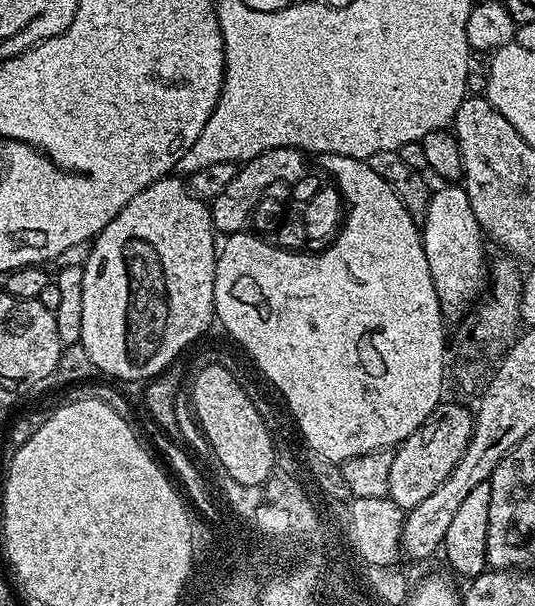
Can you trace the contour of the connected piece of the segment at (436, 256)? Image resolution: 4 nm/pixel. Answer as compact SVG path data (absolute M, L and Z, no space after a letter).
M441 183L432 190L427 203L427 211L420 222L421 242L427 255L427 267L431 267L431 283L435 283L435 295L441 304L441 312L446 318L453 319L460 313L468 314L474 308L477 296L487 289L487 261L485 265L486 238L475 219L475 211L471 211L471 199L467 199L467 191L461 183Z

